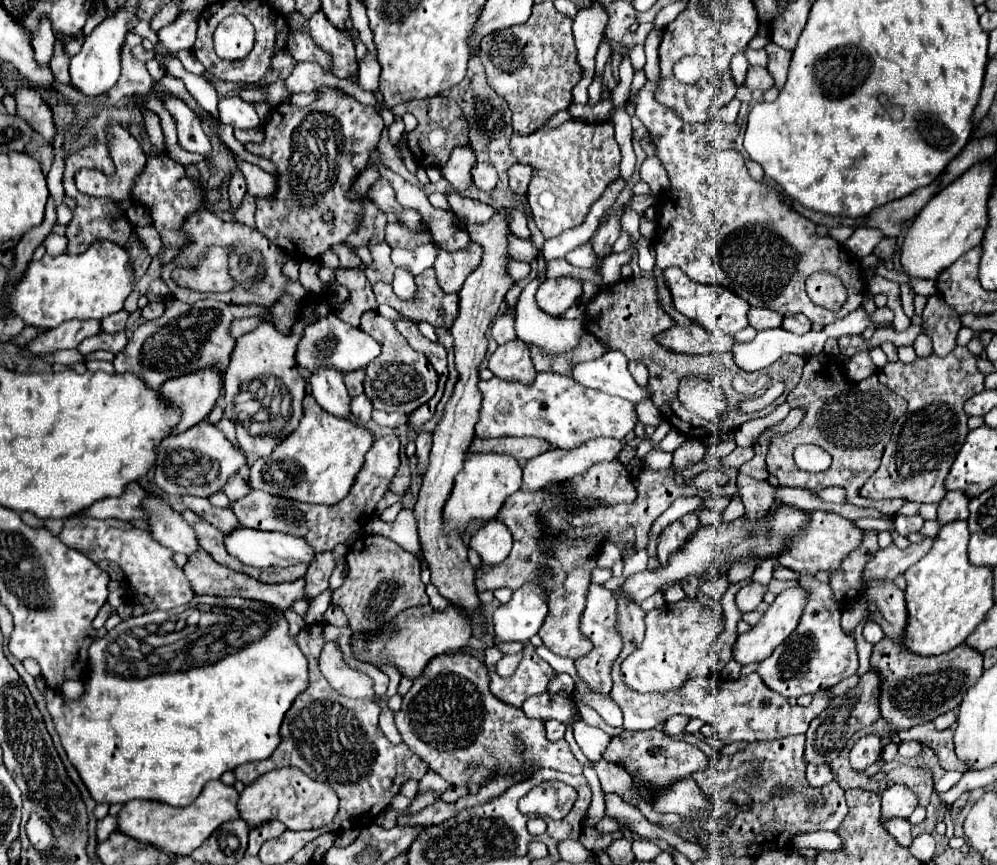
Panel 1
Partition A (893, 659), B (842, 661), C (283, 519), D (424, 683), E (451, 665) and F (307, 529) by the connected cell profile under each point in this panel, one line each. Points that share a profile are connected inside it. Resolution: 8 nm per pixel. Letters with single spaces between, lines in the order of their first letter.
A
B
C F
D E

